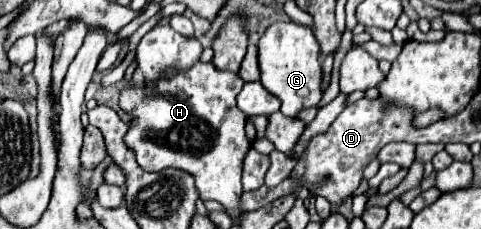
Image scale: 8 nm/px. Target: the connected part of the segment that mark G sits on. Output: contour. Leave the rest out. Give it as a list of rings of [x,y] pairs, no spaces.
[[[272,23],[258,41],[258,67],[260,83],[282,101],[280,111],[294,117],[300,109],[316,107],[322,99],[322,65],[320,45],[310,27],[290,23]]]

